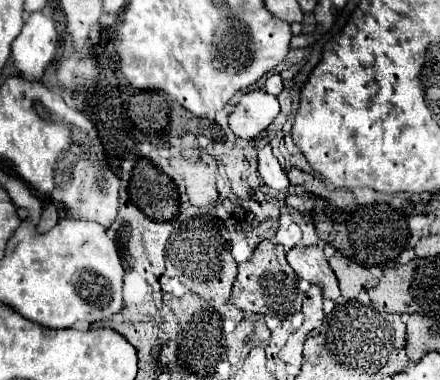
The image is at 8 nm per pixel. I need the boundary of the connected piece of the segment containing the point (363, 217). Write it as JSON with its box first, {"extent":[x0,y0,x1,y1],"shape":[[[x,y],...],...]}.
{"extent":[314,198,408,268],"shape":[[[316,198],[314,226],[316,226],[318,238],[322,238],[326,244],[332,244],[336,250],[340,250],[342,256],[348,256],[350,260],[356,260],[358,264],[364,264],[364,266],[384,268],[394,264],[408,242],[406,216],[388,204],[370,204],[370,206],[340,210],[328,200]]]}

